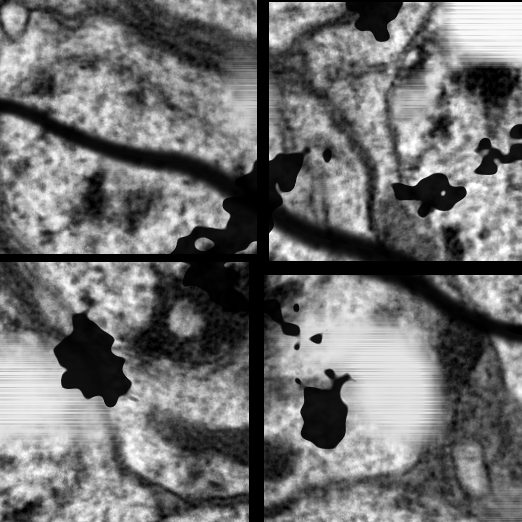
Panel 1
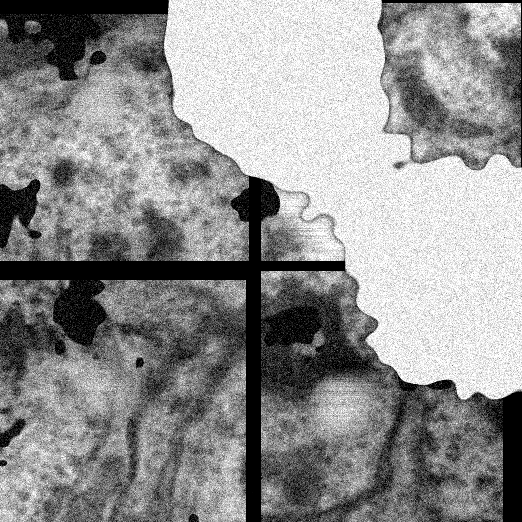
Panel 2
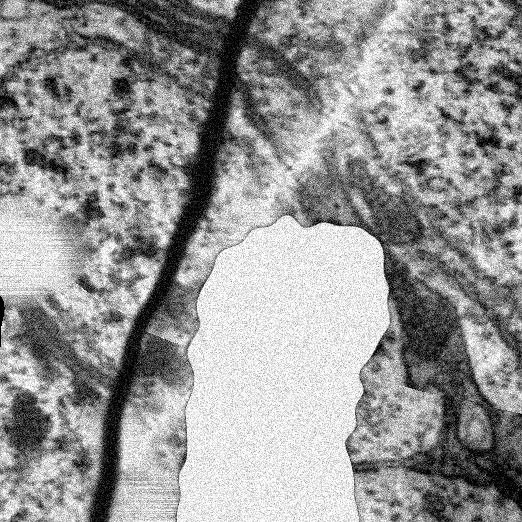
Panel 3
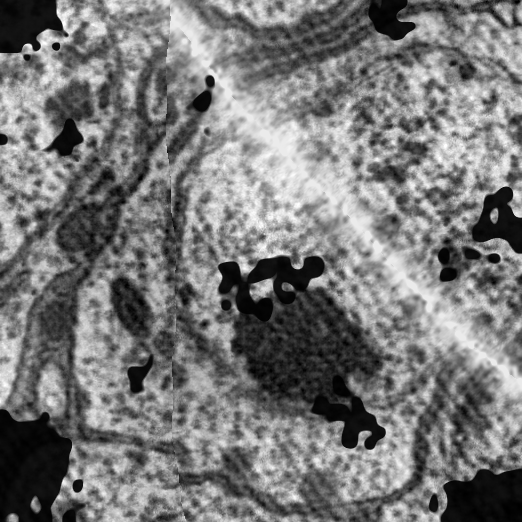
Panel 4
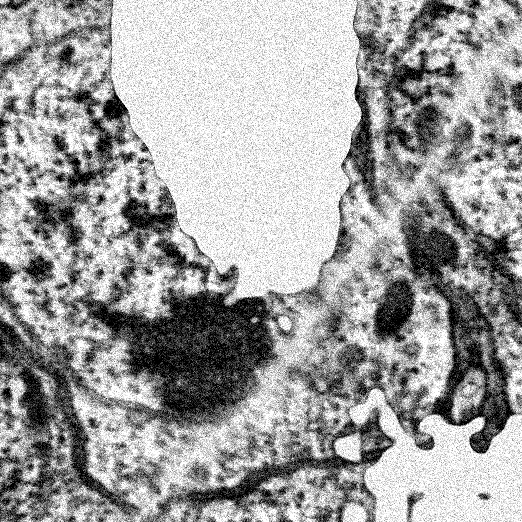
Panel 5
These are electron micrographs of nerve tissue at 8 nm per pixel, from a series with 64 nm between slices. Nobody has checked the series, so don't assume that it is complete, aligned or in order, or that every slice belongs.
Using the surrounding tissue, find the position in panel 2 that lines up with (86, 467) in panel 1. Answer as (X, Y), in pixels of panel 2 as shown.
(407, 487)

